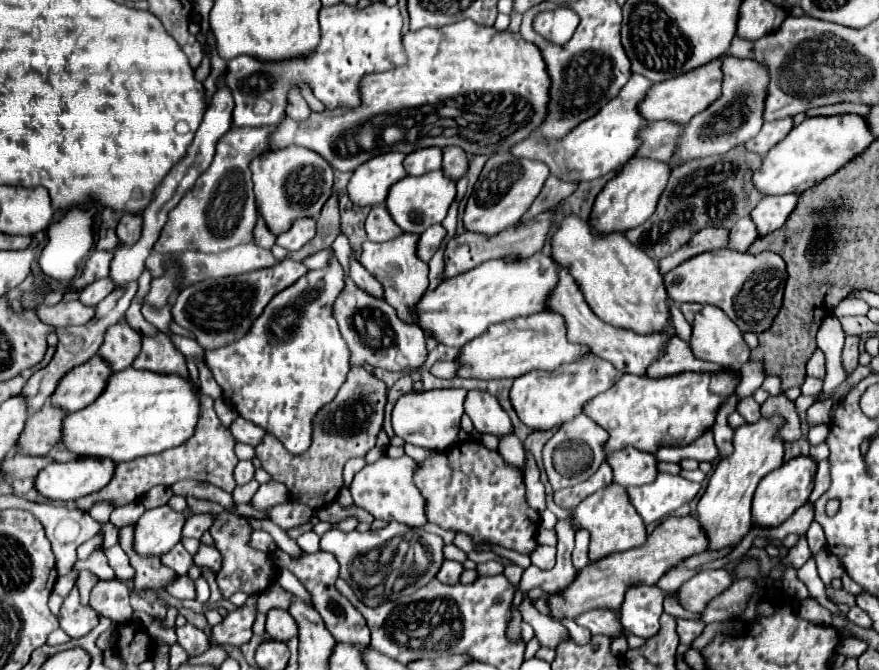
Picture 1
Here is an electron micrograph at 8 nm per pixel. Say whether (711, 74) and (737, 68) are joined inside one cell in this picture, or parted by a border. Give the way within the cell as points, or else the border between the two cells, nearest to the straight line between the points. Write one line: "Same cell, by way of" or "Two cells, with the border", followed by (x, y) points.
Two cells, with the border (686, 123), (689, 123), (689, 120), (699, 112), (705, 111), (709, 104), (712, 104), (715, 100), (719, 99), (719, 96), (722, 96), (722, 58)

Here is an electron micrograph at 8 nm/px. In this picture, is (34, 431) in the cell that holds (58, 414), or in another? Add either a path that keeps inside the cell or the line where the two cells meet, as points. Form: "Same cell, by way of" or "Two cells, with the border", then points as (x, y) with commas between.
Same cell, by way of (46, 425)

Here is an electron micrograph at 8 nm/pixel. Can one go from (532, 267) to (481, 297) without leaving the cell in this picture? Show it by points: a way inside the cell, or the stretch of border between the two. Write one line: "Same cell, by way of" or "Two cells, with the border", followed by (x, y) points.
Same cell, by way of (505, 276)

